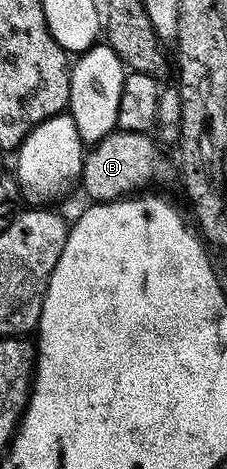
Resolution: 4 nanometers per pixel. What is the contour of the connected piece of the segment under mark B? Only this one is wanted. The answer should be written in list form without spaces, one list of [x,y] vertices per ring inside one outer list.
[[[115,129],[85,153],[80,185],[92,202],[119,201],[145,189],[149,182],[165,178],[168,168],[152,137],[145,131],[138,133]]]

